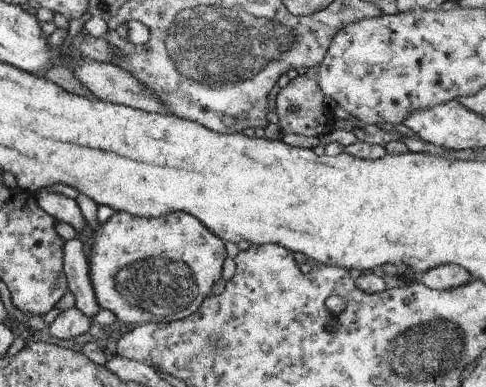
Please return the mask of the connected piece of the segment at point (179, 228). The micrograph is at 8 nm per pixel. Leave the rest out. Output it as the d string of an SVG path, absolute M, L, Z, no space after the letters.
M115 211L115 214L107 218L105 222L99 223L99 226L92 232L90 247L90 255L87 257L87 270L89 270L89 282L95 294L95 300L100 309L107 308L115 315L119 323L130 328L132 324L145 324L157 322L171 322L181 320L190 314L193 314L197 307L203 302L203 299L209 294L213 284L220 278L221 265L226 258L225 247L223 242L213 236L209 230L205 230L205 226L201 226L201 222L197 222L193 216L183 214L183 212L171 212L158 218L155 217L137 217L123 211Z

